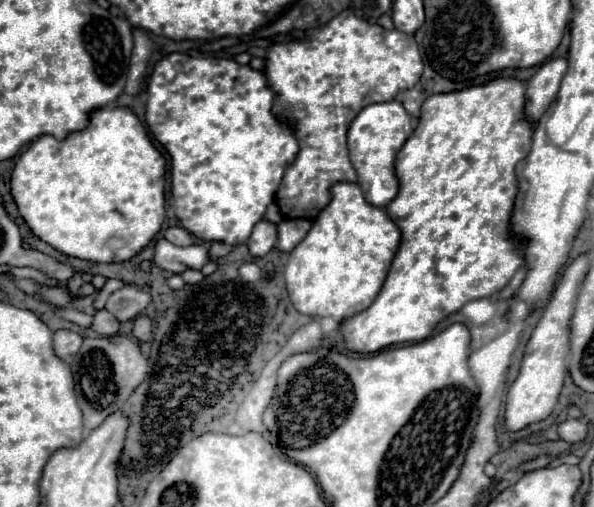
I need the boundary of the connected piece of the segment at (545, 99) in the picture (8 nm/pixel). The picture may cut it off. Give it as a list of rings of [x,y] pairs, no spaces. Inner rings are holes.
[[[551,58],[541,64],[541,68],[533,74],[533,78],[527,82],[525,92],[525,116],[527,120],[537,122],[543,112],[549,108],[553,98],[559,92],[561,78],[567,70],[567,58]]]

